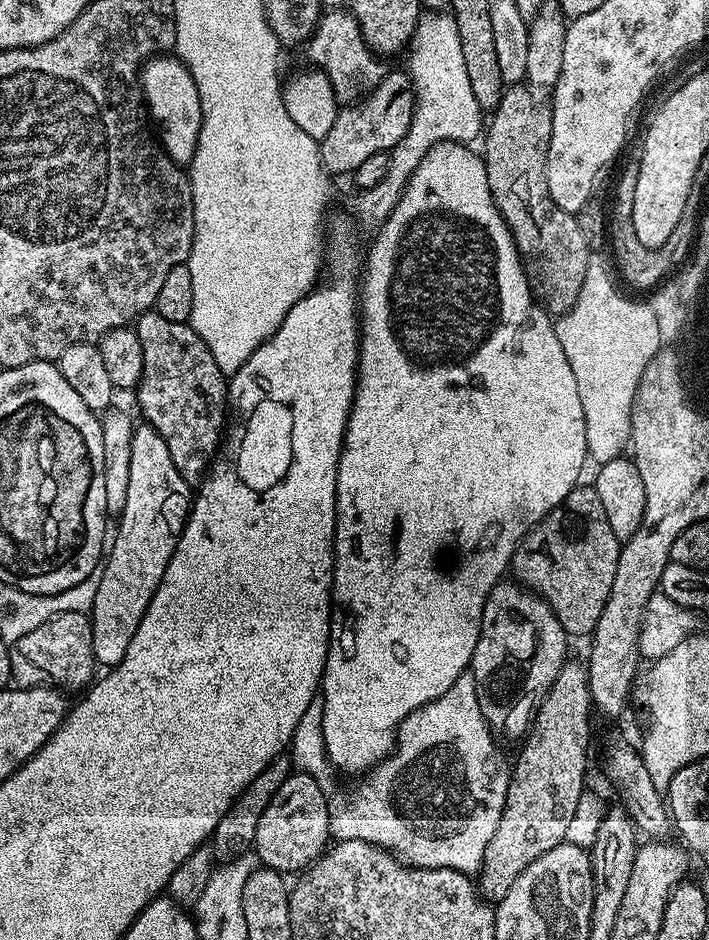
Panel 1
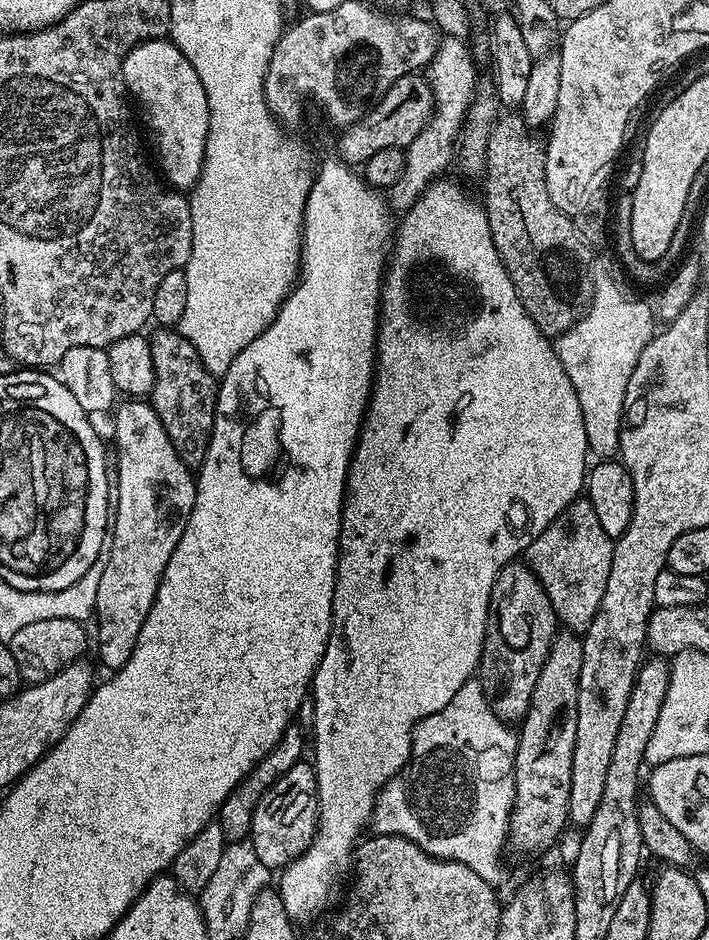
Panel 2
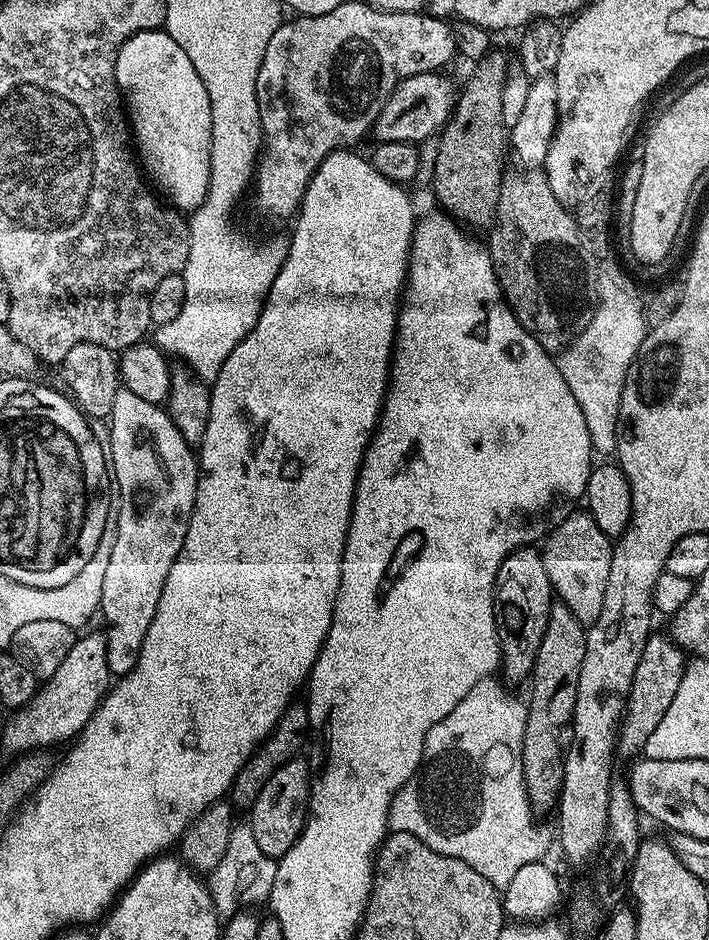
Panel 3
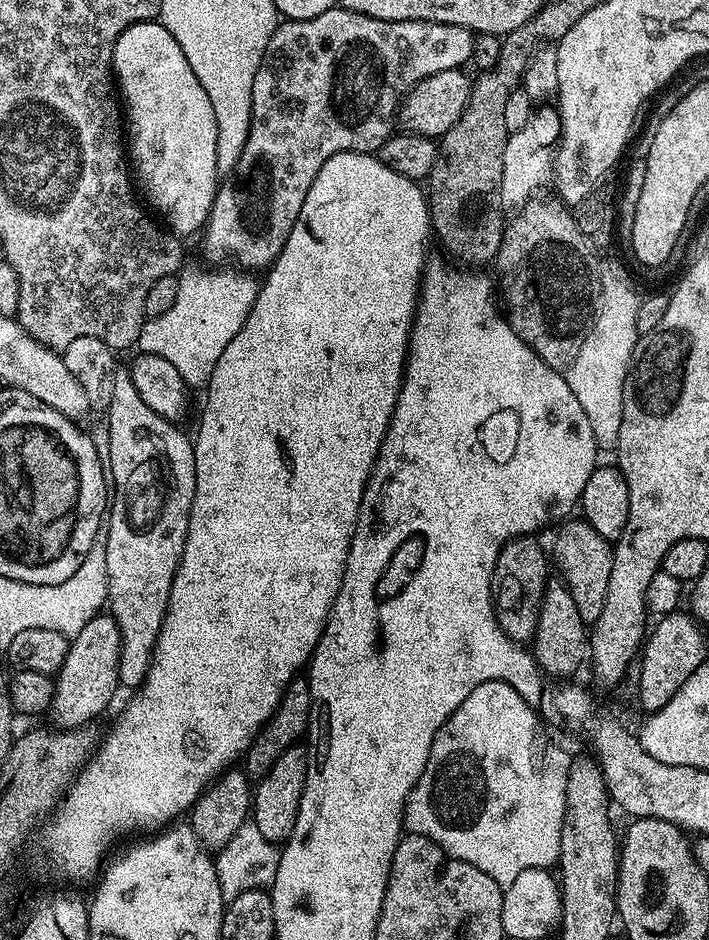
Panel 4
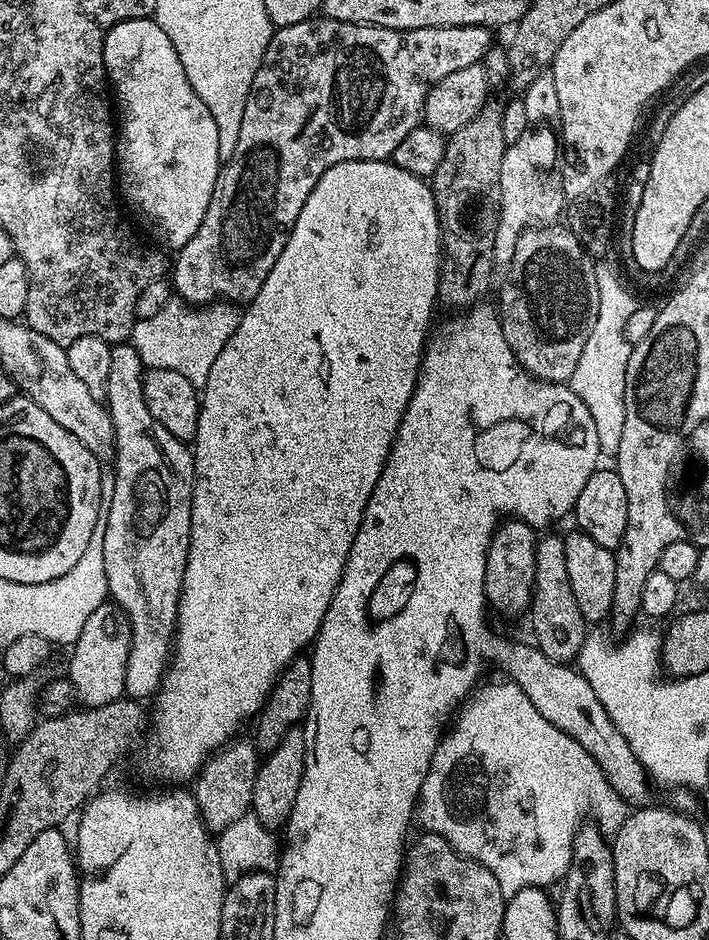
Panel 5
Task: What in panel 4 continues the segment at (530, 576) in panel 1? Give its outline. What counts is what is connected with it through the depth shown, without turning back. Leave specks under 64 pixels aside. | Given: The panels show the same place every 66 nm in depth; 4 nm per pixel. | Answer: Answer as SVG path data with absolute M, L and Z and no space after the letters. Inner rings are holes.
M582 518L569 519L560 530L556 536L556 545L550 548L554 557L554 568L564 575L561 576L563 583L567 584L572 592L574 602L578 606L578 614L582 614L585 625L591 626L595 624L598 614L602 614L602 605L606 602L613 545L604 540L602 534L598 534L598 530L594 530L594 526L590 526Z

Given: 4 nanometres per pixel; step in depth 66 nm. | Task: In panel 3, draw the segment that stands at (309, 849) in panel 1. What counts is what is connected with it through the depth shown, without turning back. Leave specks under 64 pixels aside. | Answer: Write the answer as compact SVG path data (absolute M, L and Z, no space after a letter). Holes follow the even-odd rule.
M297 758L286 762L286 766L278 766L278 770L274 770L274 774L270 778L270 782L266 782L266 786L262 786L262 794L258 794L258 798L252 803L250 815L252 815L252 840L256 843L255 851L265 858L279 858L286 854L286 850L290 850L290 846L294 846L294 842L302 834L304 829L304 817L308 815L308 791L312 789L310 779L310 767L304 761L304 758Z

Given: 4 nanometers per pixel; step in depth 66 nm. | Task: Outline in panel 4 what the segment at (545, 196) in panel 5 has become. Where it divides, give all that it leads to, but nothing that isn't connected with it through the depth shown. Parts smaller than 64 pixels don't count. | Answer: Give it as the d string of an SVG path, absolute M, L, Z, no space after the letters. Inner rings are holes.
M540 106L526 126L509 132L506 154L502 154L502 202L505 209L519 210L554 180L556 149L560 142L560 114L555 107Z

